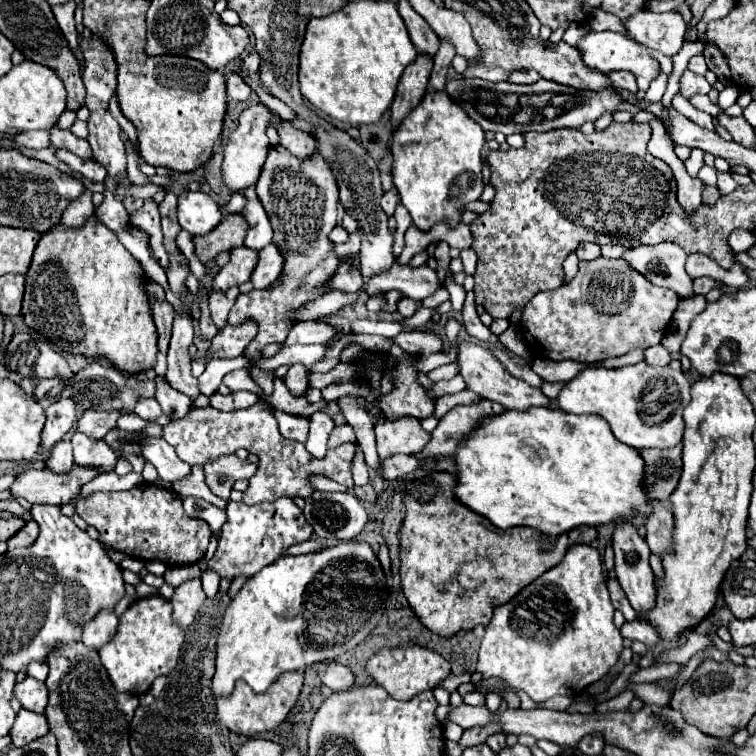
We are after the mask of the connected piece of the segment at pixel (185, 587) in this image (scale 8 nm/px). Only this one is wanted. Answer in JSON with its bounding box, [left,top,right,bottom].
[170,580,206,628]

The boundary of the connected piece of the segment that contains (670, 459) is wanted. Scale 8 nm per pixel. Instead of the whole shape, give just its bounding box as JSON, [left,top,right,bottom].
[640,446,682,502]

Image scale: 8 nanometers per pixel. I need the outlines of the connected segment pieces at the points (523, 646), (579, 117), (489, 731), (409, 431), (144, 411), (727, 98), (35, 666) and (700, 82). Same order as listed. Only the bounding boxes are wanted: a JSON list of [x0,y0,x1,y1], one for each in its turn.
[[478,546,622,704],[446,78,622,134],[458,724,504,748],[376,416,430,458],[134,398,162,420],[718,86,738,110],[27,662,49,682],[680,70,712,98]]

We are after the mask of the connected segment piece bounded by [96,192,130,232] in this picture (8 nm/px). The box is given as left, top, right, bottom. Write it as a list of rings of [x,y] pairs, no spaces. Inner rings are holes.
[[[104,192],[106,200],[102,202],[102,206],[96,210],[96,218],[102,220],[104,224],[108,224],[110,230],[122,230],[128,228],[128,212],[124,208],[124,204],[120,200],[116,200],[110,192]],[[102,212],[102,214],[100,214]]]

